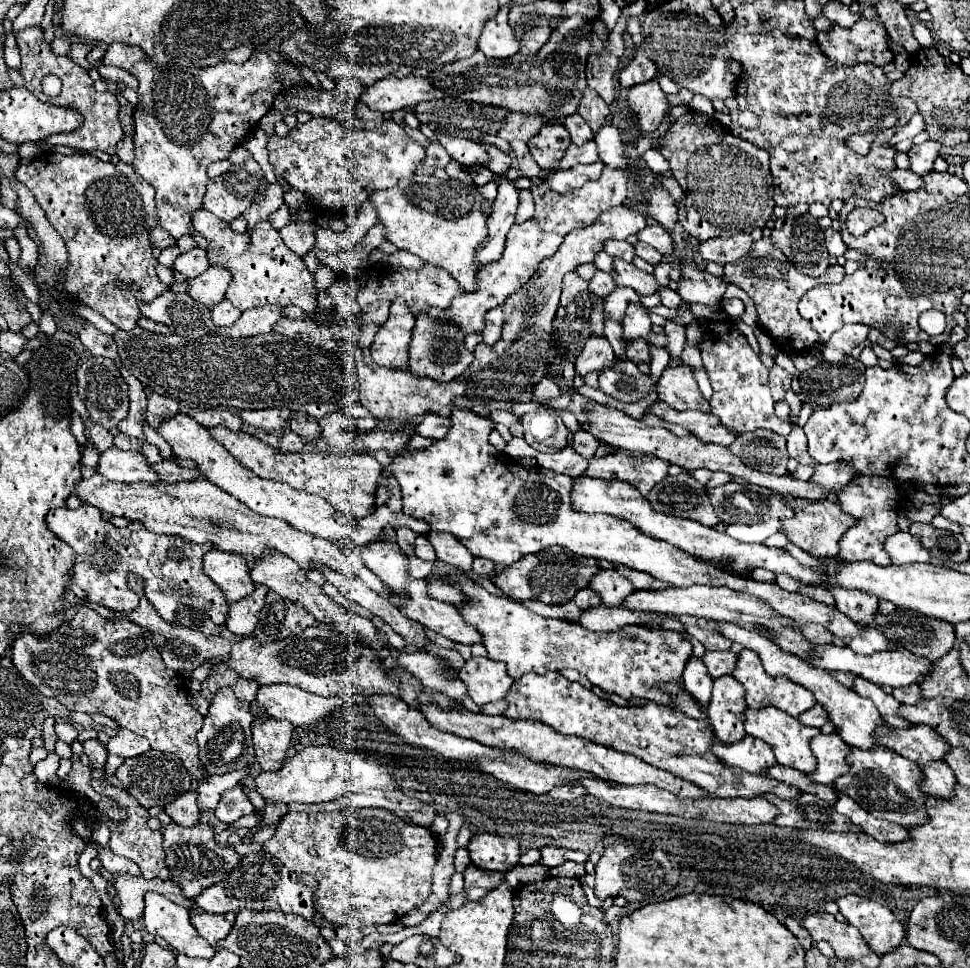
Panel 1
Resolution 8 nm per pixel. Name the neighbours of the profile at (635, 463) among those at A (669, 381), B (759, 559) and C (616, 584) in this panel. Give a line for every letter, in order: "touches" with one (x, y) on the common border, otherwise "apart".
A: apart
B: touches (617, 479)
C: apart

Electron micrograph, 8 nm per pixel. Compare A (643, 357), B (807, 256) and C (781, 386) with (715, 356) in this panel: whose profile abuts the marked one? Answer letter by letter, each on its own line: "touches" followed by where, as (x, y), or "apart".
A: apart
B: apart
C: touches (770, 387)

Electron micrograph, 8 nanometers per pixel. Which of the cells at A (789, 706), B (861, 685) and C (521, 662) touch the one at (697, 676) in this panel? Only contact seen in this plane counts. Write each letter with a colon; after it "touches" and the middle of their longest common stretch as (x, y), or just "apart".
A: apart
B: apart
C: touches (683, 671)

